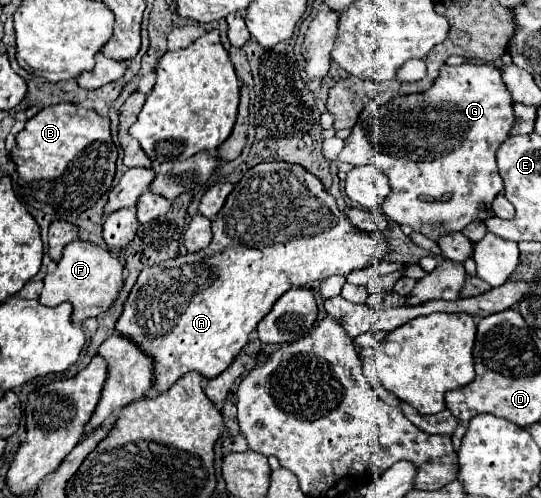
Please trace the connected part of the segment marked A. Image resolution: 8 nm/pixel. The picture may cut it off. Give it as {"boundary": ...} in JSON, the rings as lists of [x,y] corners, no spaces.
{"boundary":[[[266,161],[266,163],[258,163],[258,165],[254,165],[252,169],[248,169],[248,171],[242,175],[238,187],[234,187],[234,191],[228,195],[228,199],[226,199],[226,203],[224,203],[224,209],[220,209],[220,213],[218,213],[216,219],[212,221],[212,233],[214,233],[214,237],[212,237],[210,245],[208,245],[204,251],[180,255],[180,257],[170,259],[170,261],[164,261],[164,263],[160,263],[160,265],[146,267],[146,269],[140,273],[136,285],[132,287],[132,291],[130,291],[126,303],[124,303],[124,313],[120,315],[120,319],[118,319],[118,323],[116,323],[116,331],[118,331],[118,333],[132,337],[146,353],[150,353],[150,355],[154,357],[154,361],[156,361],[156,365],[154,365],[154,379],[156,379],[156,385],[154,385],[154,387],[156,387],[158,393],[166,391],[178,377],[186,375],[188,371],[198,371],[198,373],[202,373],[206,379],[220,375],[220,373],[232,363],[232,359],[242,351],[242,347],[248,343],[248,335],[256,329],[256,325],[264,319],[264,315],[270,313],[272,305],[274,305],[286,291],[290,291],[296,283],[306,285],[306,283],[312,283],[312,281],[324,281],[324,279],[328,279],[328,277],[332,277],[332,275],[348,275],[348,273],[354,271],[354,269],[362,269],[362,267],[366,267],[366,265],[380,263],[380,261],[384,259],[384,255],[391,252],[391,248],[383,232],[376,231],[376,233],[367,233],[366,231],[356,229],[356,227],[348,221],[348,217],[338,209],[336,199],[324,189],[322,181],[320,181],[316,175],[308,173],[302,165],[292,165],[292,163],[286,163],[286,161]]]}

